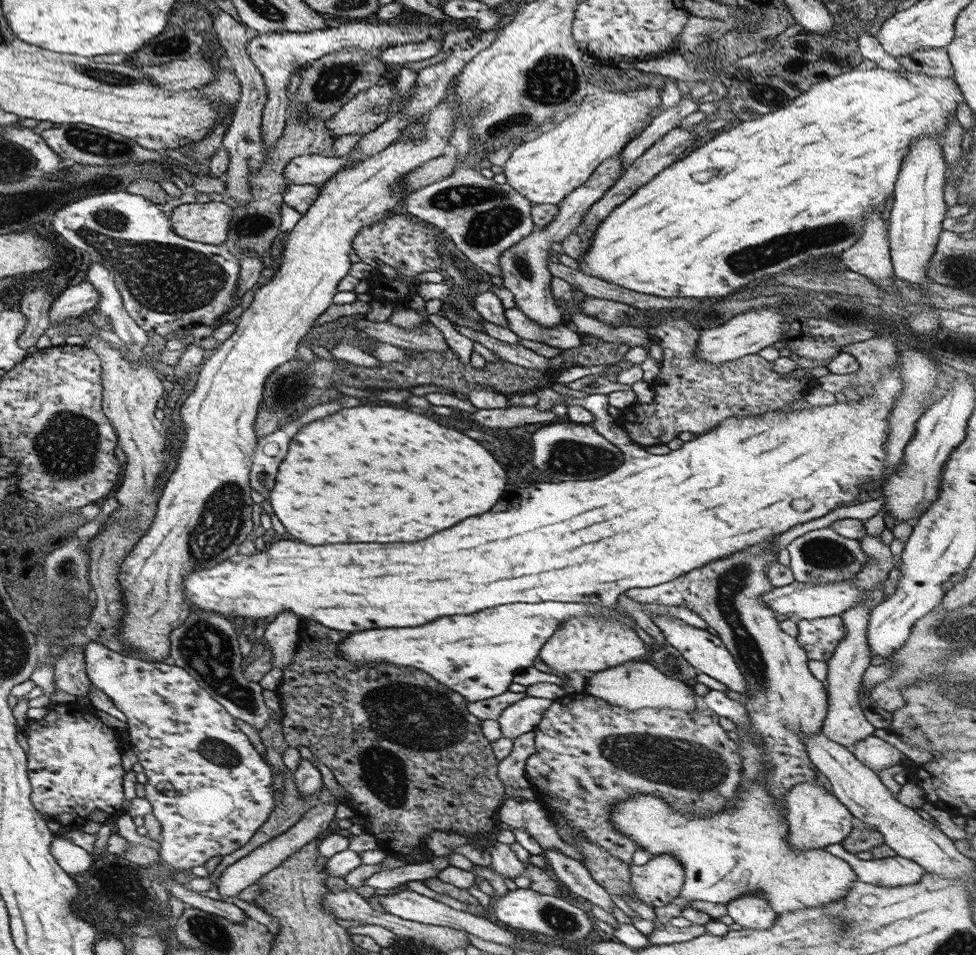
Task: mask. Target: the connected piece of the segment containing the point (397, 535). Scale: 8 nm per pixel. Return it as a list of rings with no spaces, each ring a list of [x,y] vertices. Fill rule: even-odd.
[[[355,406],[355,408],[337,410],[331,416],[309,422],[291,438],[287,456],[279,464],[279,470],[275,476],[275,486],[269,492],[269,502],[271,502],[273,514],[285,526],[285,530],[293,538],[297,538],[305,544],[311,544],[311,546],[335,544],[335,542],[413,542],[413,540],[423,540],[423,538],[431,536],[433,532],[445,530],[445,528],[461,522],[467,516],[475,516],[477,512],[487,512],[499,500],[505,486],[507,486],[507,474],[503,472],[503,468],[493,460],[493,456],[483,446],[479,446],[475,440],[467,438],[465,434],[445,428],[423,414],[413,414],[413,412],[407,412],[401,408]]]

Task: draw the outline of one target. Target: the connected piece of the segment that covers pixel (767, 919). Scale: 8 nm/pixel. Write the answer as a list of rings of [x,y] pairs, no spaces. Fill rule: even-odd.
[[[746,895],[730,901],[726,906],[727,916],[742,929],[767,931],[773,926],[776,914],[758,895]]]

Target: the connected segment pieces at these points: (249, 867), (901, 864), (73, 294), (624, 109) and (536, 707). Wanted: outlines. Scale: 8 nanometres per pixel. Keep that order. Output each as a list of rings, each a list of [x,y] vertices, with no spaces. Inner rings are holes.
[[[318,803],[307,811],[305,811],[299,820],[290,826],[285,832],[274,836],[270,841],[264,842],[261,846],[254,848],[249,854],[239,858],[227,866],[221,873],[216,883],[217,892],[219,893],[219,901],[230,900],[231,897],[237,897],[240,891],[243,891],[249,885],[259,881],[264,874],[274,870],[277,864],[281,860],[285,860],[289,854],[297,852],[301,846],[305,846],[308,842],[311,842],[313,838],[317,839],[317,836],[323,832],[329,826],[329,822],[334,818],[336,805],[328,803]]]
[[[827,844],[825,851],[849,863],[849,867],[857,874],[860,882],[882,888],[894,888],[915,885],[926,874],[917,862],[901,856],[861,860],[837,844]]]
[[[83,278],[76,285],[64,289],[48,309],[49,324],[69,317],[83,318],[95,310],[99,291]]]
[[[656,87],[585,96],[581,106],[535,140],[521,142],[502,165],[508,186],[534,204],[557,204],[585,182],[601,161],[619,153],[635,129],[645,128],[661,111]]]
[[[527,695],[504,708],[497,718],[501,737],[514,739],[533,730],[552,700]]]

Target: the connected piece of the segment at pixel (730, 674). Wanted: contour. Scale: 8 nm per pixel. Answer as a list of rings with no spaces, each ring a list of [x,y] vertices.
[[[651,613],[653,624],[659,628],[665,642],[677,649],[685,661],[689,661],[691,666],[695,667],[698,673],[703,673],[721,684],[725,684],[728,690],[733,690],[741,696],[747,697],[747,687],[745,687],[746,680],[741,675],[733,655],[729,653],[729,649],[723,645],[723,641],[719,637],[710,634],[705,629],[699,629],[677,619],[677,617],[671,617],[669,613]]]

